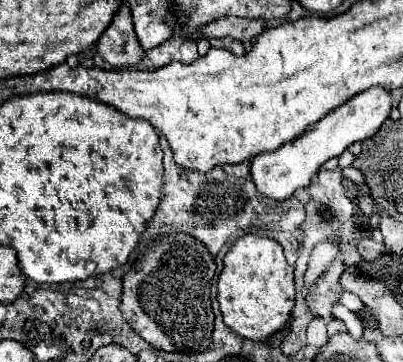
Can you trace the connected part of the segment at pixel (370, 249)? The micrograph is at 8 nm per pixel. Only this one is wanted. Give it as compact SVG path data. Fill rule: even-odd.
M360 240L360 246L358 246L360 254L364 260L376 260L378 256L382 256L386 252L384 244L378 244L374 240Z

